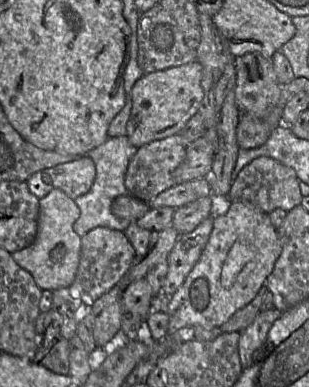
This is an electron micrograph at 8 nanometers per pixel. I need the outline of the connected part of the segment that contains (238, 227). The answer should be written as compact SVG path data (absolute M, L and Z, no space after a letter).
M233 201L226 214L213 219L213 230L202 254L183 284L171 296L168 316L168 334L185 327L202 326L206 329L219 328L236 311L249 304L257 295L282 251L277 229L272 225L269 214L247 201Z

